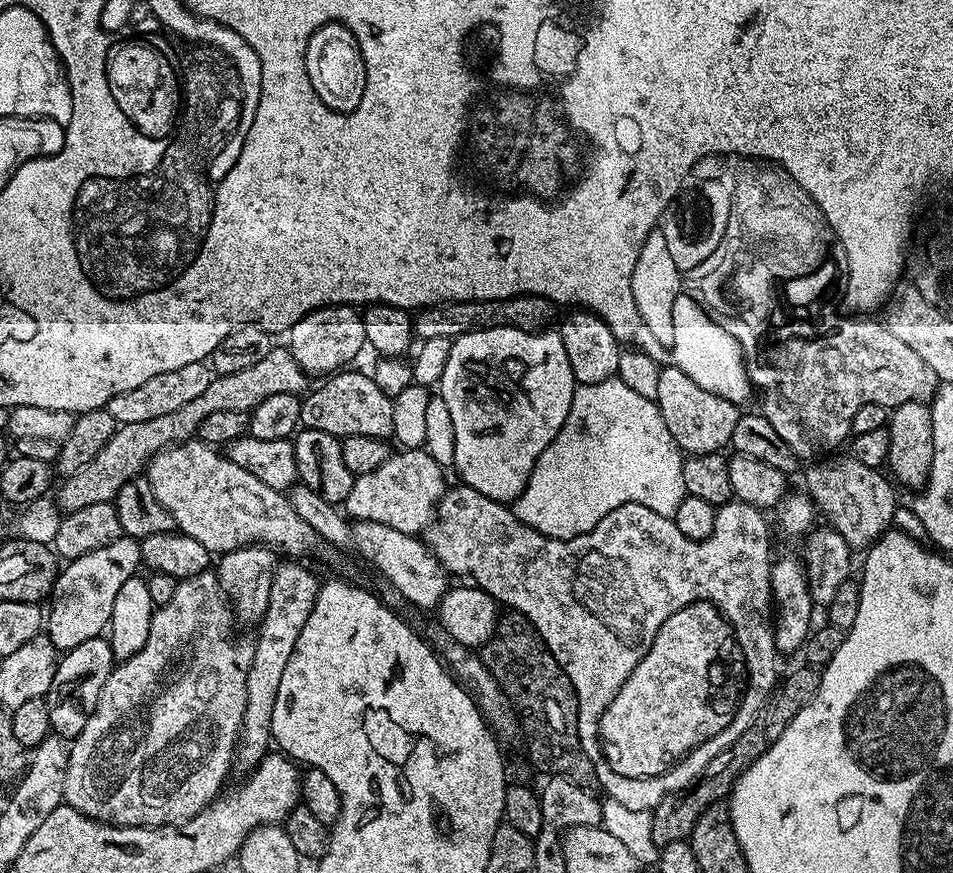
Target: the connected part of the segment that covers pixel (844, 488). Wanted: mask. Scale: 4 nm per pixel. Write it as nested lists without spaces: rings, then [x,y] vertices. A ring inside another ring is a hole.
[[[834,454],[811,463],[806,474],[806,492],[817,511],[854,550],[864,550],[889,531],[896,512],[895,487],[879,469],[858,462],[850,454]]]

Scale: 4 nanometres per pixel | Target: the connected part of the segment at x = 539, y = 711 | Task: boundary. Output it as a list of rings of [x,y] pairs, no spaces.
[[[505,611],[496,622],[496,633],[479,649],[480,661],[490,670],[512,705],[519,727],[528,739],[528,756],[545,777],[561,776],[578,786],[597,787],[594,762],[578,738],[578,706],[570,678],[550,654],[546,642],[520,612]]]

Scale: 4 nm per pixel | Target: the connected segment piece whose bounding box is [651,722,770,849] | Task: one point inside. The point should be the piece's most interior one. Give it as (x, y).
(674, 817)

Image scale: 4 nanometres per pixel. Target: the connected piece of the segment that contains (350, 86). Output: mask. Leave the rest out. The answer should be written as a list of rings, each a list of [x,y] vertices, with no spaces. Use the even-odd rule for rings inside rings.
[[[332,21],[312,32],[304,51],[304,74],[318,96],[317,101],[333,112],[355,113],[366,96],[365,62],[352,31],[344,24]]]

